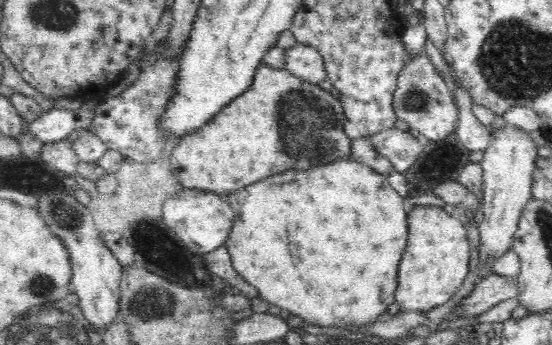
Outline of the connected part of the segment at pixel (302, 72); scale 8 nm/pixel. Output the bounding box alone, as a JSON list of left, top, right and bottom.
[284,42,326,85]

